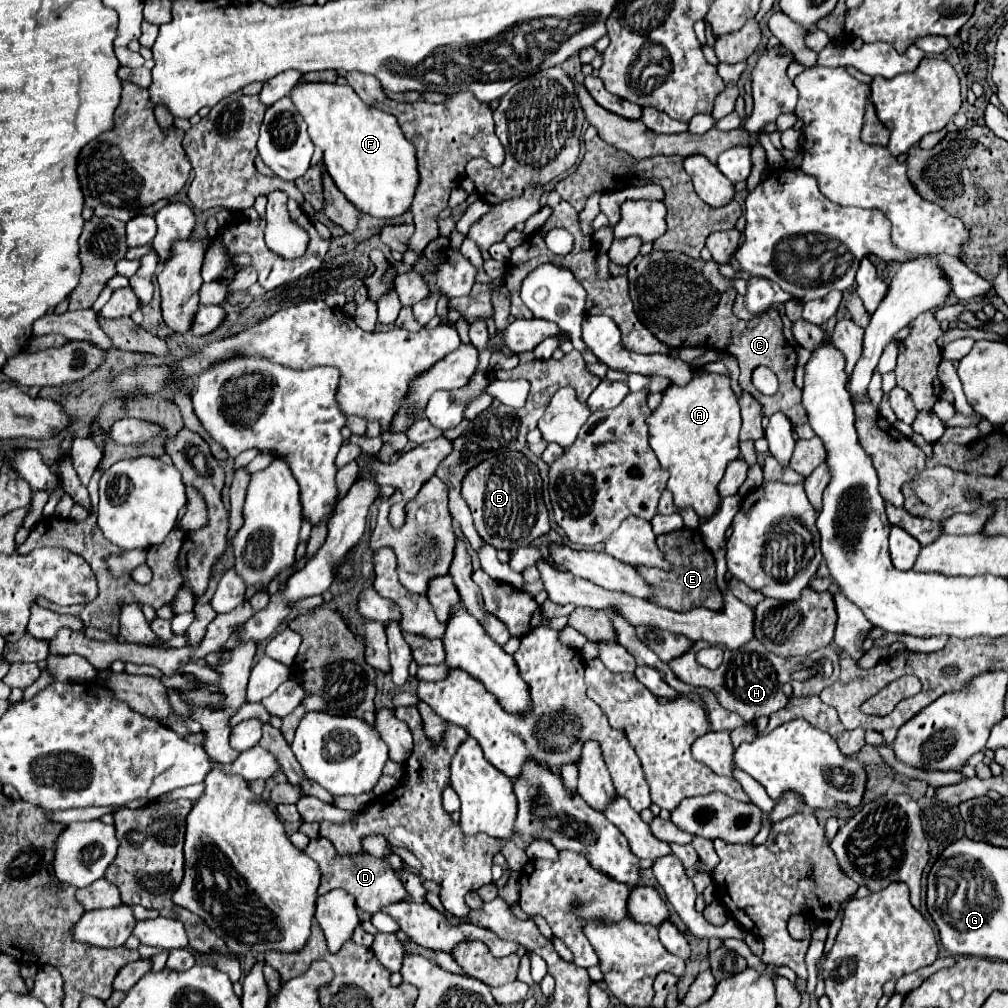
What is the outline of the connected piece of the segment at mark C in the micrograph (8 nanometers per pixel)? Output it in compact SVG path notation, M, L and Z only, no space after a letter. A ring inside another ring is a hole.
M652 250L646 256L636 256L628 264L630 296L640 322L666 346L686 348L704 346L710 350L726 350L740 364L740 386L750 392L762 406L764 416L772 416L784 410L794 424L804 424L808 420L802 406L802 390L794 384L796 350L788 344L782 334L782 318L778 310L772 314L764 312L754 320L740 320L732 314L732 304L736 298L736 288L732 280L724 278L714 260L694 260L682 252L662 252ZM758 366L768 366L780 380L780 390L774 396L764 396L752 386L752 372Z

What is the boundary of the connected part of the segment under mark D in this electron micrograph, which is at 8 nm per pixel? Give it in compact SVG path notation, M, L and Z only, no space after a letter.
M320 836L312 838L304 852L320 864L320 872L322 872L322 882L318 888L320 896L334 890L334 888L348 890L348 894L352 894L356 898L358 908L368 914L376 914L388 904L410 900L410 894L404 890L404 884L398 878L396 870L386 862L388 856L376 858L376 856L368 854L366 850L362 850L360 854L354 854L354 856L340 856L336 852L336 848L332 846L332 842L328 842L326 838L320 838Z

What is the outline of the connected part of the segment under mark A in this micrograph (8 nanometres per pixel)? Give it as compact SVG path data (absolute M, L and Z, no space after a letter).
M696 374L688 386L670 384L662 392L662 402L648 418L650 446L660 464L670 472L668 490L674 494L676 508L692 506L700 518L710 518L720 498L716 486L726 466L738 458L740 406L730 388L730 378L720 374Z

